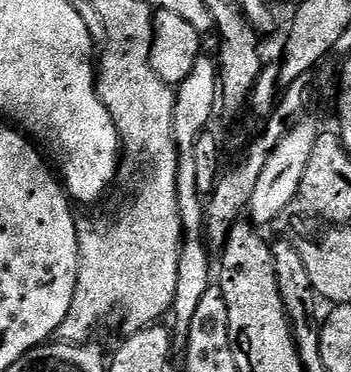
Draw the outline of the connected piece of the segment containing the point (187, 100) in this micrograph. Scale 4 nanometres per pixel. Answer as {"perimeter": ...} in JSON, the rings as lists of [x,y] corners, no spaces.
{"perimeter":[[[202,56],[198,58],[195,68],[187,75],[180,86],[176,87],[175,116],[173,127],[175,128],[175,140],[181,155],[179,157],[179,172],[177,173],[177,195],[179,196],[179,216],[181,217],[181,229],[183,241],[179,252],[179,276],[175,284],[175,300],[171,311],[173,326],[171,325],[171,337],[174,351],[184,352],[187,348],[187,340],[191,336],[191,319],[203,301],[203,295],[208,292],[211,285],[209,273],[214,273],[215,266],[209,263],[210,247],[207,245],[207,223],[205,220],[205,202],[203,192],[197,187],[197,168],[193,149],[201,135],[210,129],[209,121],[213,118],[213,109],[219,106],[219,71],[217,63],[212,57]]]}

